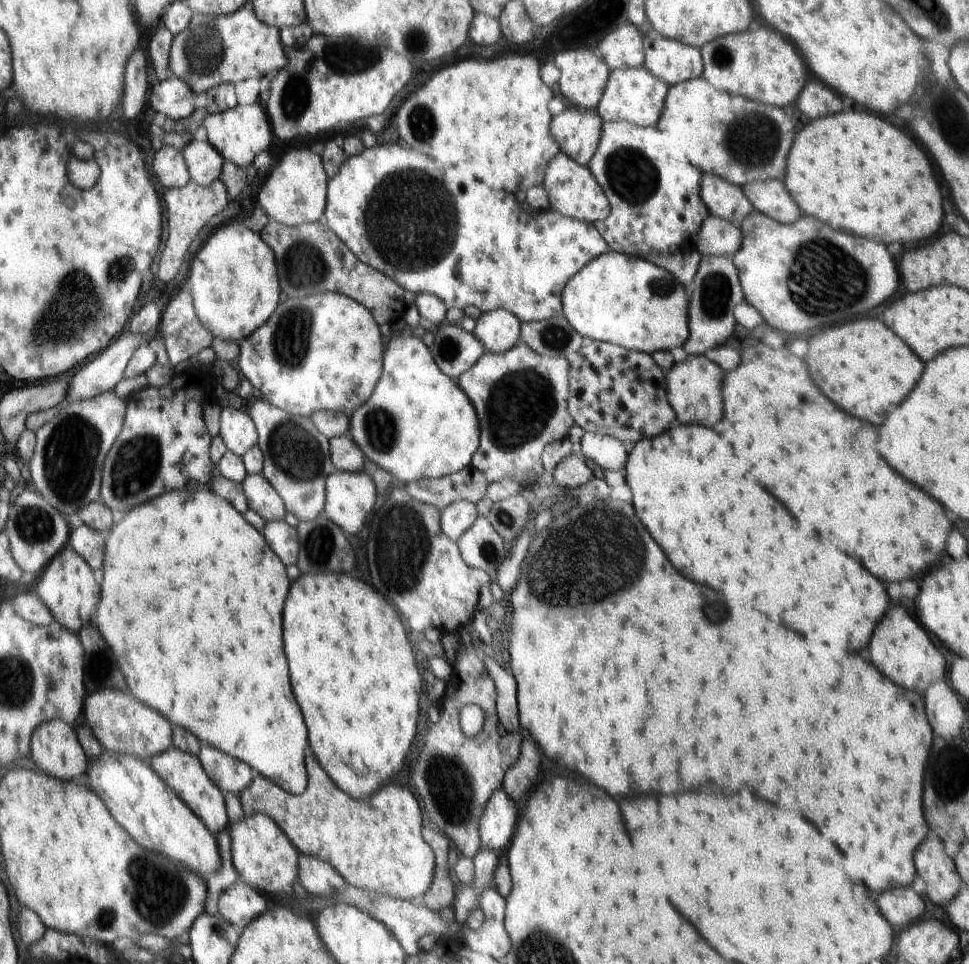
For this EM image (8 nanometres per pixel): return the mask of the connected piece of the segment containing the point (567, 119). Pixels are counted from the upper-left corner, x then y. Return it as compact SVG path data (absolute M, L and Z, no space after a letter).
M578 107L574 109L566 108L561 114L552 117L551 135L559 146L560 152L569 156L579 165L587 167L596 152L601 135L602 123L601 117L596 112L592 115L585 109Z

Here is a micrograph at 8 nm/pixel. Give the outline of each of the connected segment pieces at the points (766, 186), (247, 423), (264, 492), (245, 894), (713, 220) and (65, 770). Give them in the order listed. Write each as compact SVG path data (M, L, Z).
M778 179L752 181L741 186L743 196L759 213L782 224L792 224L802 215L801 208L792 200L786 185Z
M235 407L221 408L219 435L227 450L239 457L259 442L257 430L250 415Z
M262 473L247 474L241 483L250 510L265 521L284 520L287 510L283 500Z
M244 881L222 891L218 899L219 914L238 934L266 910L266 905L267 897Z
M708 215L698 233L697 250L703 255L732 257L742 246L742 231L729 220Z
M63 720L42 723L32 734L32 758L36 766L44 773L63 781L74 781L79 785L89 784L86 777L86 752L80 740L76 740L76 732L64 724Z

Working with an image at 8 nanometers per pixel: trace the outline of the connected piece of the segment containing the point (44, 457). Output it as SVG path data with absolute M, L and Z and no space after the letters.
M112 390L90 400L76 401L69 405L62 404L58 414L35 432L35 449L28 463L29 473L26 476L36 486L38 494L45 497L59 513L73 515L87 504L101 500L104 459L122 430L125 410L126 401L116 397Z

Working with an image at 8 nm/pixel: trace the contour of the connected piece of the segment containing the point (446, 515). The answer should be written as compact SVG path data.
M455 500L441 510L442 532L456 542L478 517L477 506L473 502Z

